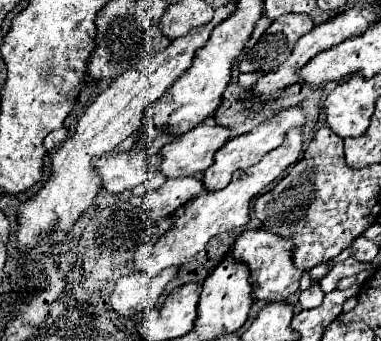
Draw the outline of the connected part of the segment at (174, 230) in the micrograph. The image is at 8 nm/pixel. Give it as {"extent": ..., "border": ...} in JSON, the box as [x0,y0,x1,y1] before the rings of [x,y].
{"extent":[134,127,304,275],"border":[[[300,127],[290,129],[286,133],[286,141],[280,147],[276,147],[274,151],[266,153],[260,163],[256,163],[248,169],[236,171],[226,189],[214,191],[214,193],[208,191],[208,193],[200,195],[198,199],[192,199],[190,203],[186,203],[184,211],[180,215],[176,215],[174,225],[154,245],[144,243],[142,247],[138,247],[138,253],[134,255],[134,269],[144,271],[148,275],[158,275],[166,267],[180,267],[180,265],[188,263],[198,251],[202,251],[214,235],[236,229],[236,227],[244,227],[250,219],[248,217],[250,201],[256,195],[260,195],[274,179],[278,179],[290,165],[294,165],[300,159],[302,141],[304,141],[302,129]]]}

